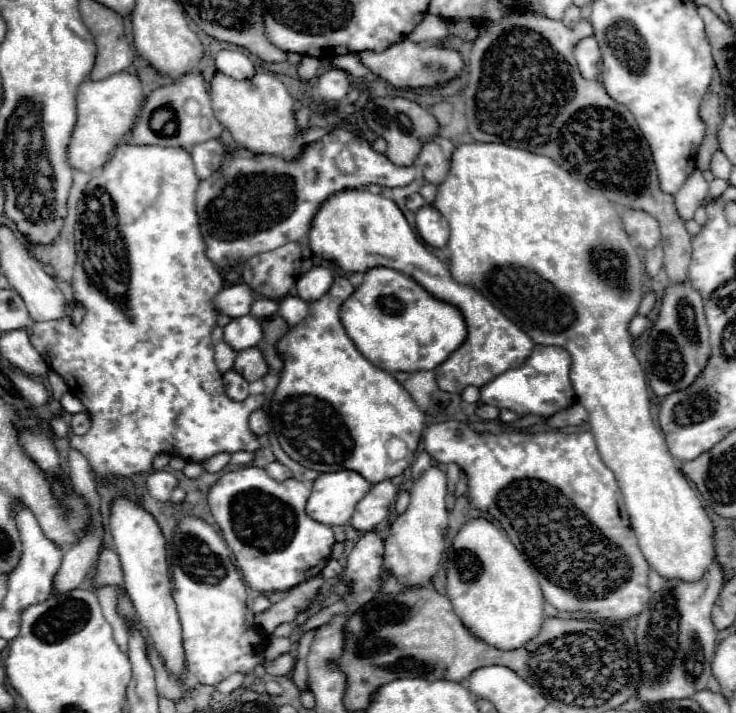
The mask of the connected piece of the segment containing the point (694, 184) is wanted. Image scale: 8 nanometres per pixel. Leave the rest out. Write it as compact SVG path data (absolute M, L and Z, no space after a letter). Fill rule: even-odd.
M694 170L692 176L688 176L688 180L684 182L684 186L674 194L674 198L676 198L676 210L678 210L680 218L682 220L692 220L696 208L702 206L706 194L708 194L706 180L704 180L700 170Z

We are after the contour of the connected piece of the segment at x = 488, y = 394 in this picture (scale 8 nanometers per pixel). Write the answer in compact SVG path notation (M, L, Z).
M534 346L530 358L520 366L500 374L480 392L482 402L496 408L508 408L520 416L540 416L548 420L572 404L574 388L570 384L570 354L560 346Z

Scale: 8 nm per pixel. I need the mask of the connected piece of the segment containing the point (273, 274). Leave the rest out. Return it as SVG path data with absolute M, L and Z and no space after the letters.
M288 242L272 252L264 252L260 256L250 258L244 264L242 278L256 294L280 300L296 284L300 264L302 264L300 244Z

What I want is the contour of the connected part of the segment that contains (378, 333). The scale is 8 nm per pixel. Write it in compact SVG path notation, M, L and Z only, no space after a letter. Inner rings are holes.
M392 268L368 270L364 282L342 304L340 318L362 356L386 372L434 370L468 336L460 308L432 296L416 280Z

